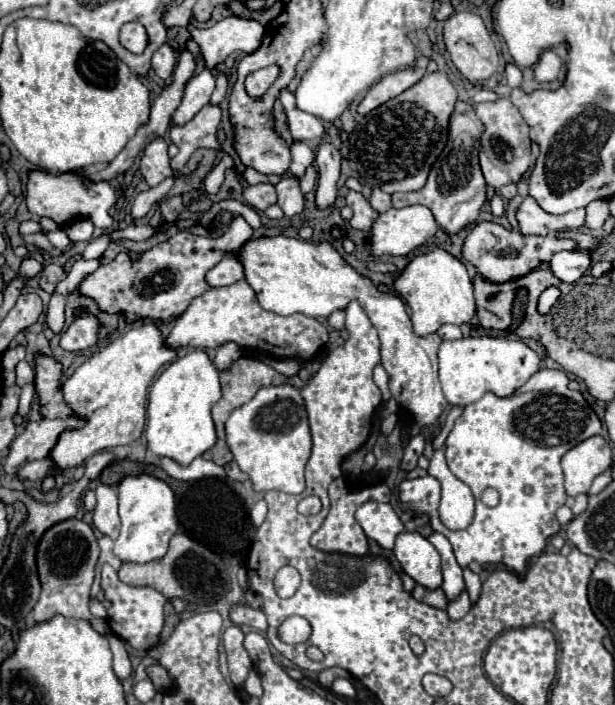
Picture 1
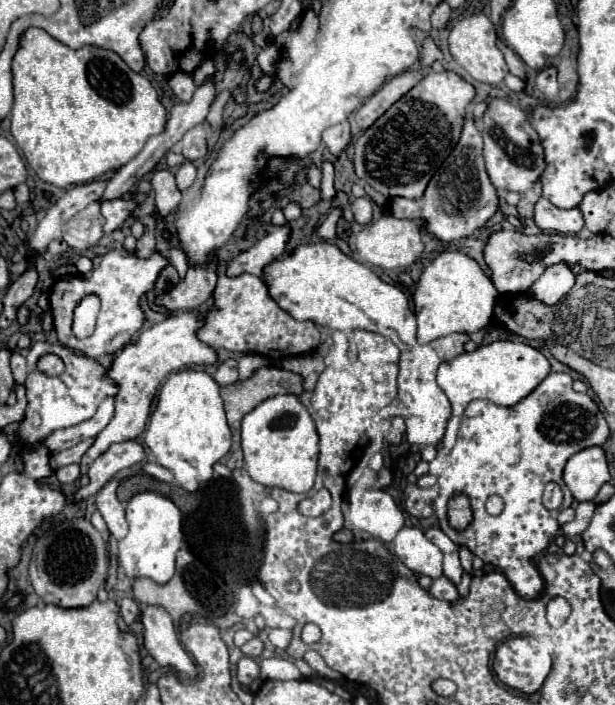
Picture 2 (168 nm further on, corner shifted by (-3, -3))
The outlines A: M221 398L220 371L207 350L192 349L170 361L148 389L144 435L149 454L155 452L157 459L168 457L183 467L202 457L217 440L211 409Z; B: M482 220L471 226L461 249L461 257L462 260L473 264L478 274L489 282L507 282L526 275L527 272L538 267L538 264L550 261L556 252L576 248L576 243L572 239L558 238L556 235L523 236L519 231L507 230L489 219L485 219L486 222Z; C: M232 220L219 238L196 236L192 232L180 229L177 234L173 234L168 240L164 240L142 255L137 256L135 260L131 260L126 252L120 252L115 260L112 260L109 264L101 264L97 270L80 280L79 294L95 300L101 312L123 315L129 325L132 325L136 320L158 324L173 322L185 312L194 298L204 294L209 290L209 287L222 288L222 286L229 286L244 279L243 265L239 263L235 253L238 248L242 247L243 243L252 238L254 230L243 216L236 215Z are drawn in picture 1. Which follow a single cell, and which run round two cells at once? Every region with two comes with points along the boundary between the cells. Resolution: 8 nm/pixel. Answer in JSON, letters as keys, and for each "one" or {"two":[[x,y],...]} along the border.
{"A":"one","B":"one","C":{"two":[[234,254],[225,255],[205,273],[204,279],[210,286]]}}

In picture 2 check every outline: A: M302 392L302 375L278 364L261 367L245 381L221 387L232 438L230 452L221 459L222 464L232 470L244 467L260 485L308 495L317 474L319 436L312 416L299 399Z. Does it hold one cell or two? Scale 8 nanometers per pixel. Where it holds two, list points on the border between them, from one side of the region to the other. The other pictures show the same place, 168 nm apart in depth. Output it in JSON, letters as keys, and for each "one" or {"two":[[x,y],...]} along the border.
{"A":{"two":[[298,396],[288,393],[269,396],[242,419],[240,447],[244,466]]}}

